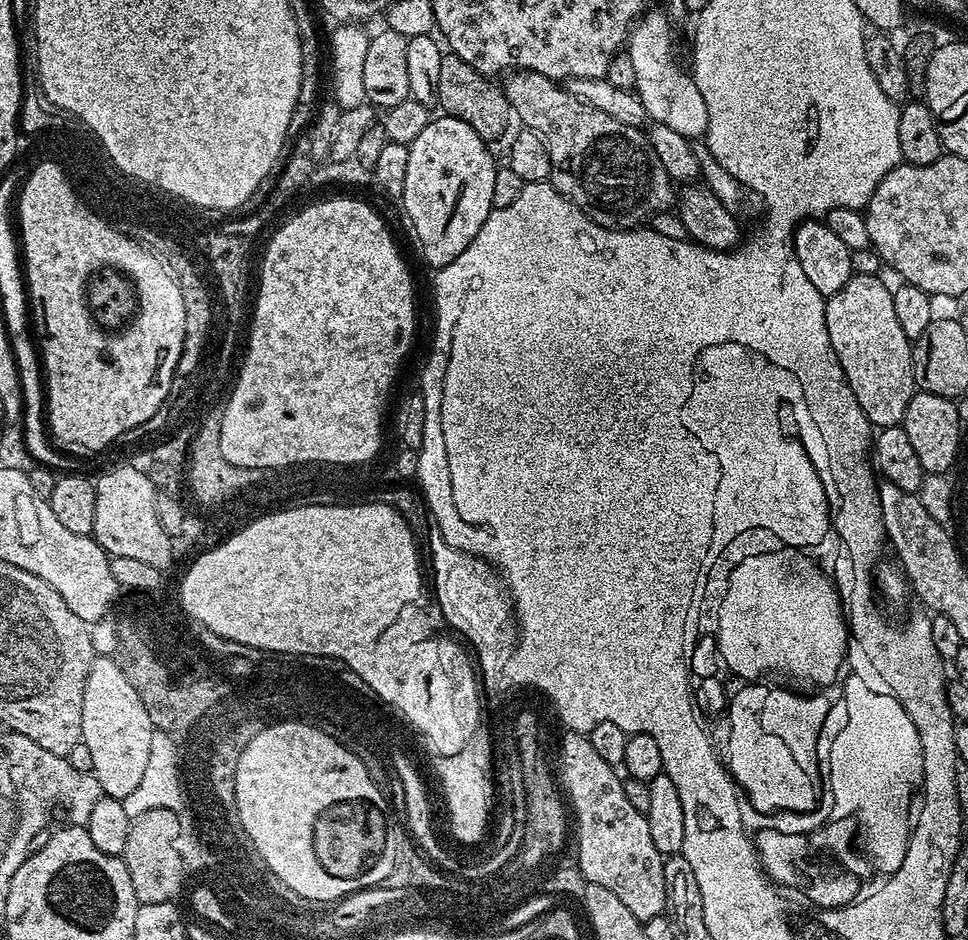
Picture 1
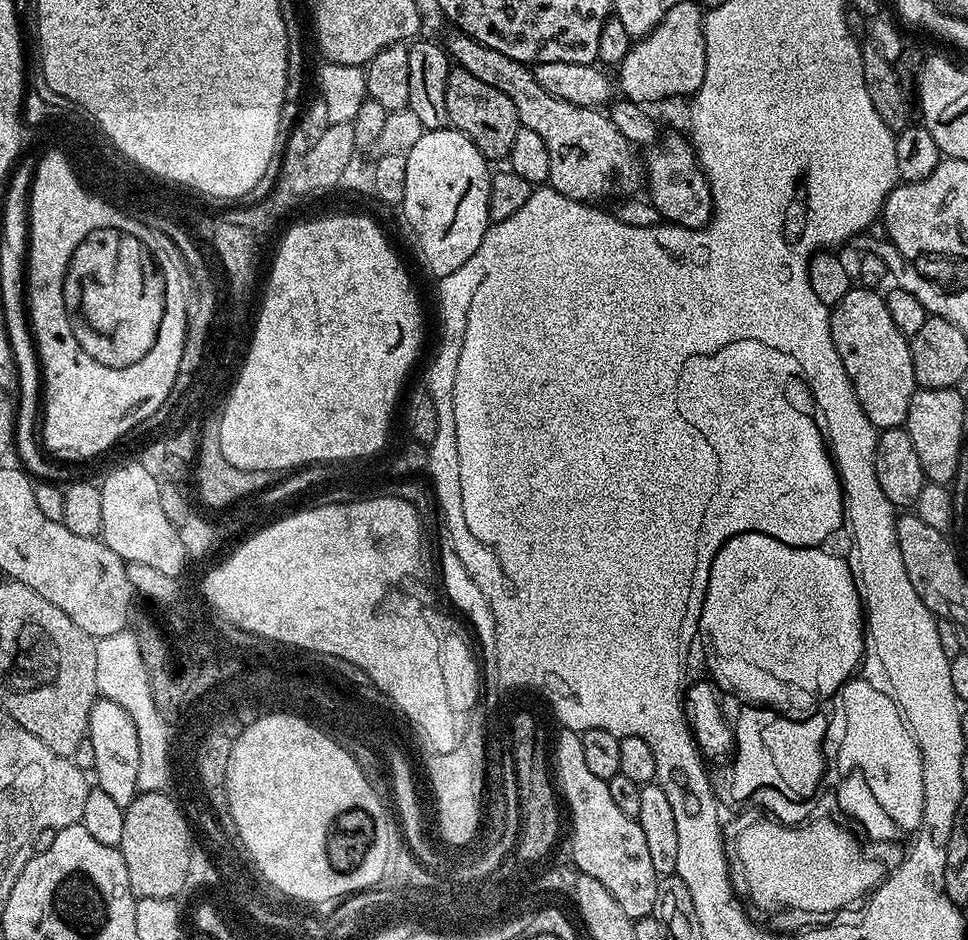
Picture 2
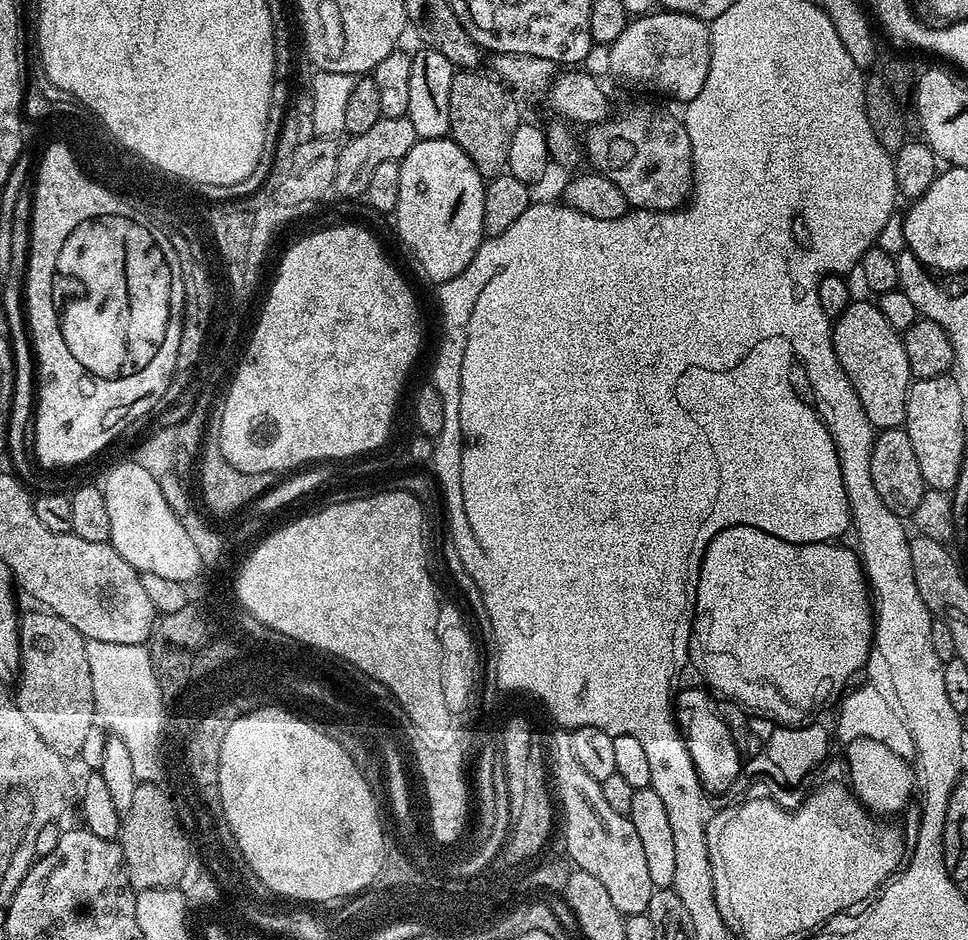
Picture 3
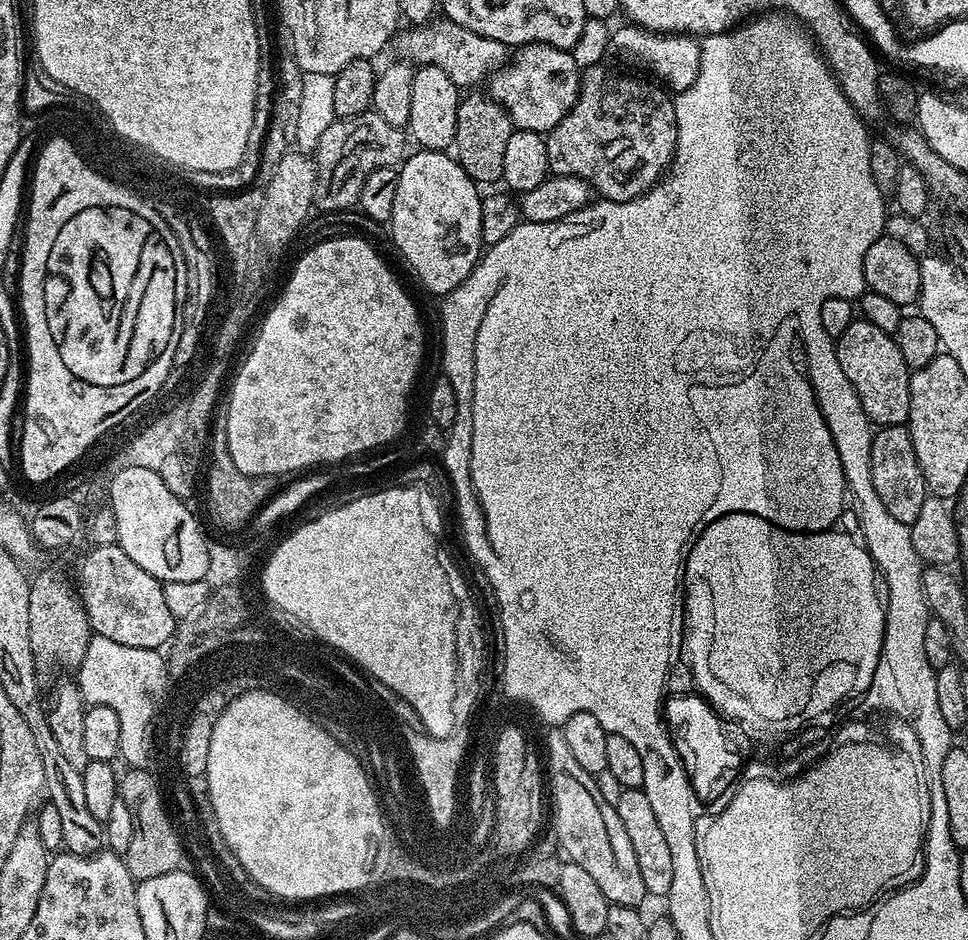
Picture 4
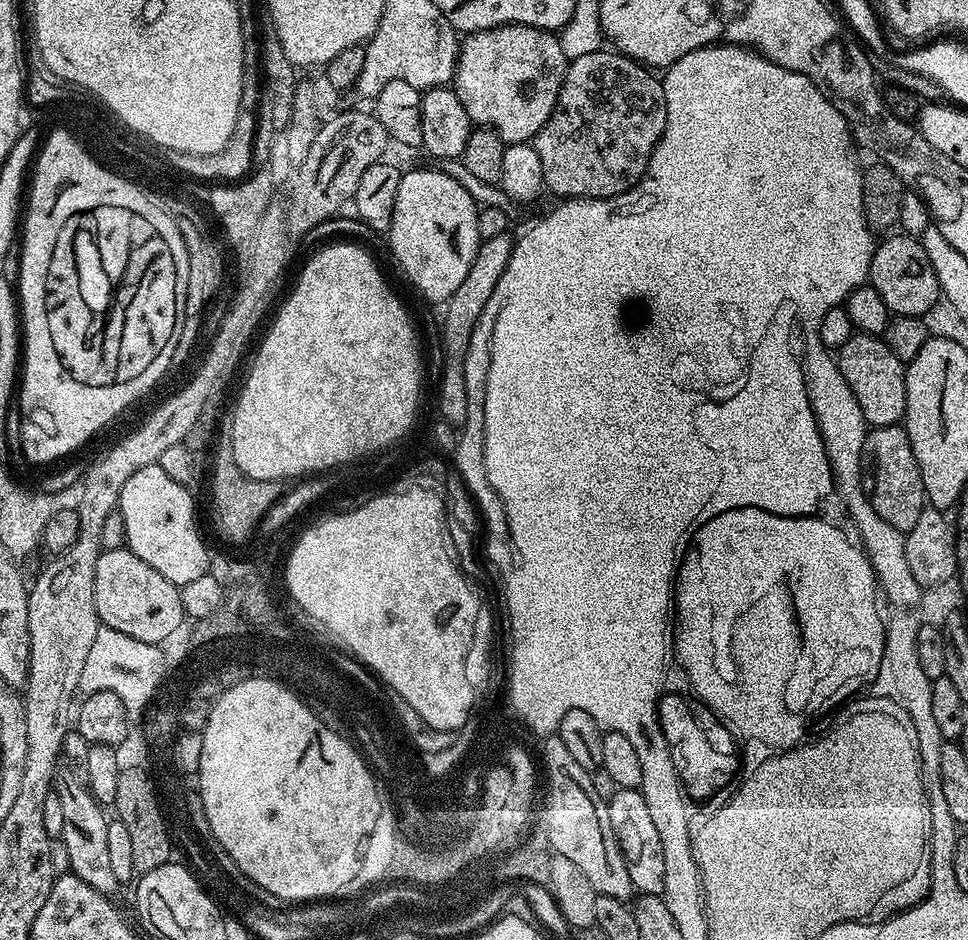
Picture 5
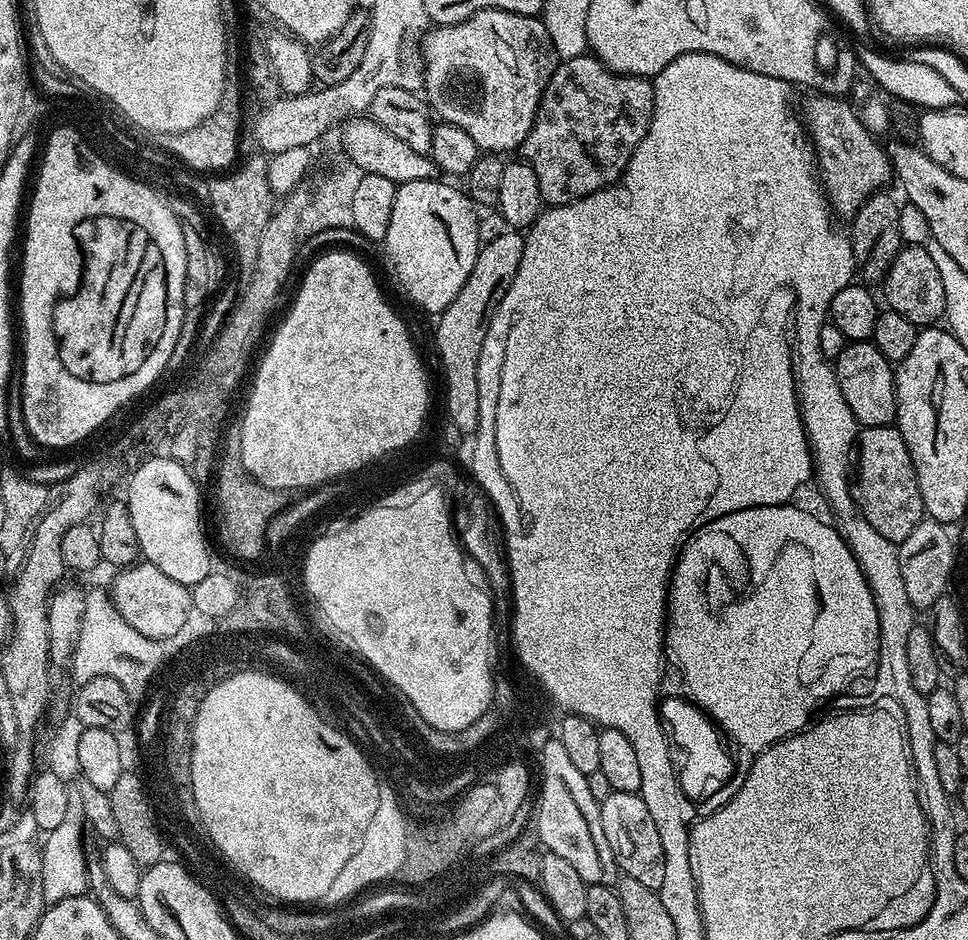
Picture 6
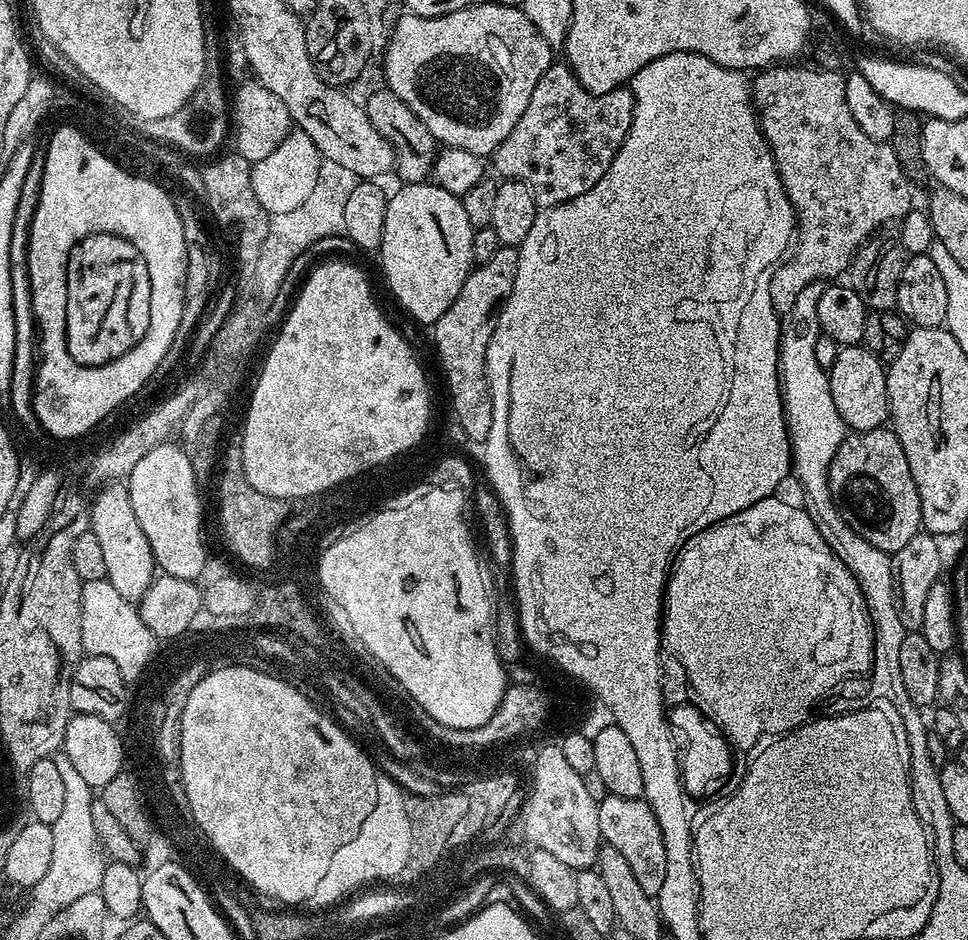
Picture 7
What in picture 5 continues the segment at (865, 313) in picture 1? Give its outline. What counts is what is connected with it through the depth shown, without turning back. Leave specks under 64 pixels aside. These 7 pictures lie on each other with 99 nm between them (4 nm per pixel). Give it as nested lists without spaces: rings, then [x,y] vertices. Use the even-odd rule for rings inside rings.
[[[854,334],[846,346],[838,350],[838,363],[842,370],[842,378],[854,390],[854,398],[858,398],[858,406],[862,406],[862,414],[872,428],[881,428],[891,424],[900,424],[906,410],[906,382],[904,381],[905,361],[898,359],[894,350],[879,336]]]

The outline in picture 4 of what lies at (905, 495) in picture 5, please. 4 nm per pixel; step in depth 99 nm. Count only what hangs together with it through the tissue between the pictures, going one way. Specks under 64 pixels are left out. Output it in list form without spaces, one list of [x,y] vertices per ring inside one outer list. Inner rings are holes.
[[[895,424],[889,428],[877,427],[872,445],[868,448],[868,457],[874,490],[878,498],[882,498],[882,506],[886,506],[886,510],[890,510],[890,514],[894,514],[898,522],[911,526],[914,518],[918,518],[918,513],[922,510],[922,502],[930,493],[922,478],[922,470],[914,454],[914,442],[907,427],[902,424]]]

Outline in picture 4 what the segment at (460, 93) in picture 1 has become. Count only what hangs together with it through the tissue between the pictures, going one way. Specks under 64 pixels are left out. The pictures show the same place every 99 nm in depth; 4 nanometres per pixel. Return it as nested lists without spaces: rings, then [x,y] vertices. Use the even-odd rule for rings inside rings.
[[[472,90],[461,95],[454,155],[456,161],[462,166],[462,170],[466,170],[466,174],[476,185],[496,186],[504,178],[502,174],[504,151],[506,151],[506,141],[514,131],[514,125],[501,104],[496,103],[483,91],[480,91],[481,93],[476,91],[480,90]]]

